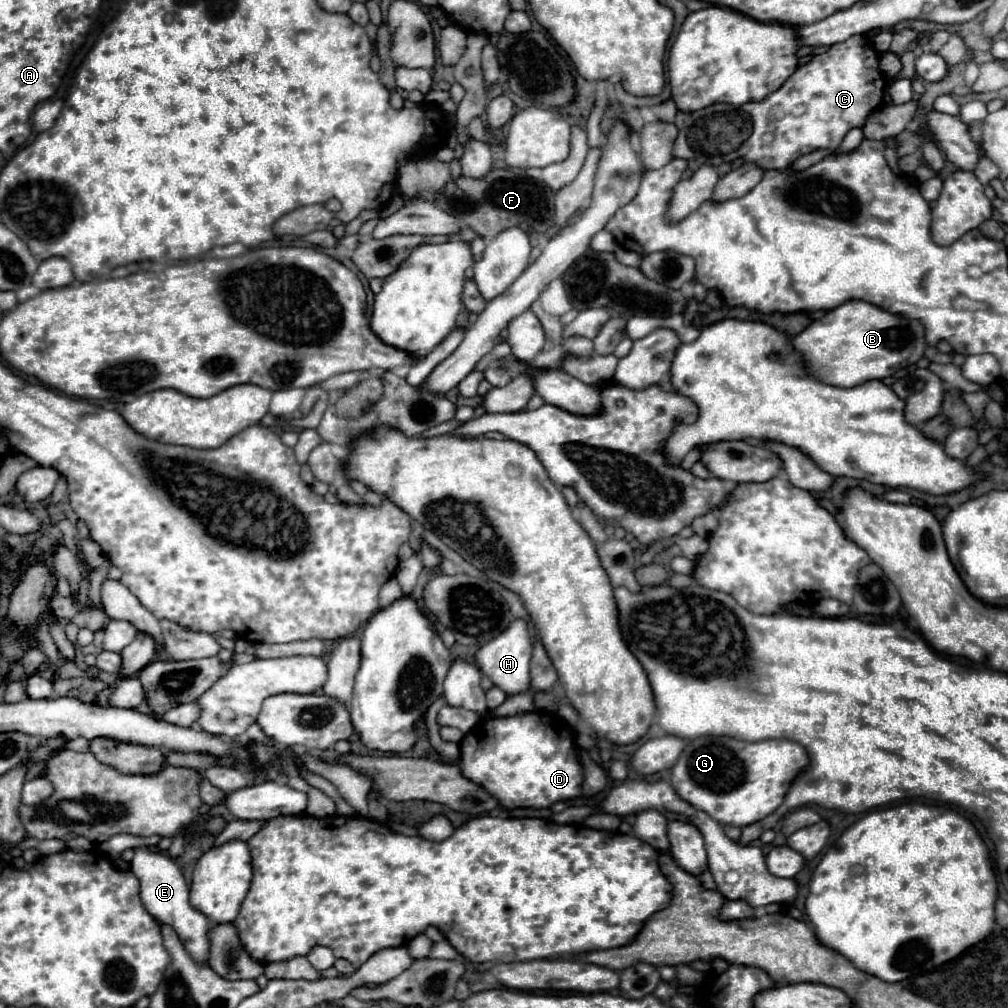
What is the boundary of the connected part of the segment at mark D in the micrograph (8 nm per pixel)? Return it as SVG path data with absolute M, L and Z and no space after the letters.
M525 712L517 716L485 716L479 724L461 740L459 770L465 778L485 788L503 808L549 808L561 800L573 800L581 796L583 764L579 758L579 746L575 742L573 728L557 714L551 712Z

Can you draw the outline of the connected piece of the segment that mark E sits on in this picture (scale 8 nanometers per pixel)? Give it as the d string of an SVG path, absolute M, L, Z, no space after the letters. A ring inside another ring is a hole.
M133 848L135 858L131 862L131 872L139 878L141 882L141 900L143 906L147 908L147 912L161 920L163 924L173 926L173 930L177 932L179 940L183 942L183 946L187 946L189 956L199 964L205 966L209 960L209 930L211 930L211 922L197 912L195 908L191 908L189 904L189 886L179 870L179 866L173 862L173 858L163 856L159 852L149 852L147 848Z

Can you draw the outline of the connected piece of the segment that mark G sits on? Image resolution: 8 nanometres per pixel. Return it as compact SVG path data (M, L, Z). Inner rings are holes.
M695 738L671 768L671 786L693 808L707 812L723 826L749 826L779 808L791 780L807 766L809 758L793 740L743 742L735 738Z

